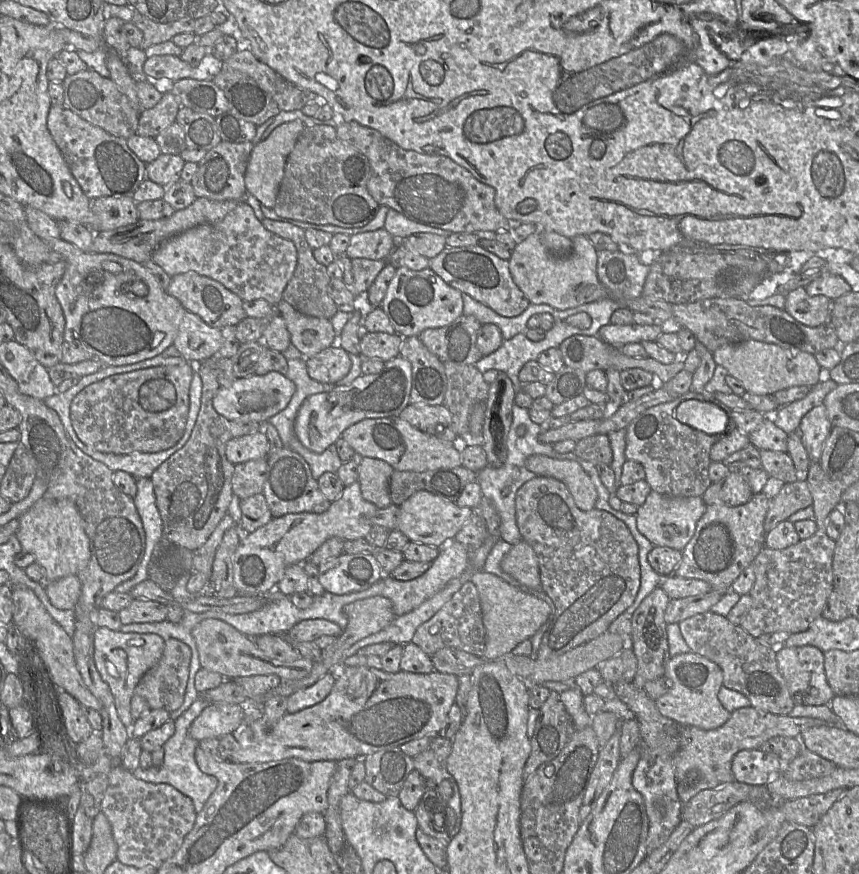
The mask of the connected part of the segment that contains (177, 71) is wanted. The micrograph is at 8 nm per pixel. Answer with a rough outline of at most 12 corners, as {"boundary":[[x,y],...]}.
{"boundary":[[174,55],[146,59],[150,80],[191,78],[192,67]]}

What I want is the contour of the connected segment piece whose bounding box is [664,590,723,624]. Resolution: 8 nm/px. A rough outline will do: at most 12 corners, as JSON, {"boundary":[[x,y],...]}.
{"boundary":[[711,590],[670,599],[667,624],[708,612],[722,596]]}

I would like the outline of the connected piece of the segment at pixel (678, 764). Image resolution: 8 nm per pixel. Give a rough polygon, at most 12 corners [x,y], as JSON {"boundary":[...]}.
{"boundary":[[748,706],[713,730],[680,726],[674,755],[640,743],[632,785],[647,855],[696,794],[735,781],[739,751],[828,723]]}

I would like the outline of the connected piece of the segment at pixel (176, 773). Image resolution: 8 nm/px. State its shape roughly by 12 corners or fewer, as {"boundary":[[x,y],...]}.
{"boundary":[[196,699],[175,722],[160,767],[132,774],[189,797],[196,813],[218,785],[195,761],[189,729],[208,702]]}

